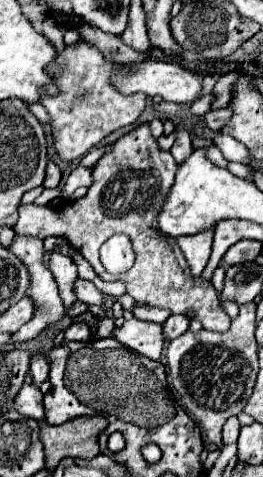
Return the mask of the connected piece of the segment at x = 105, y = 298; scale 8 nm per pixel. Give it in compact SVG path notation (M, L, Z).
M85 279L75 281L75 295L77 295L79 301L83 301L87 305L107 305L107 307L111 307L117 301L117 297L105 295L91 281L85 281Z

